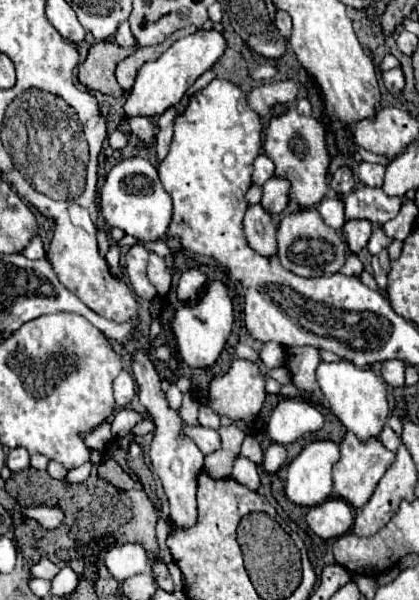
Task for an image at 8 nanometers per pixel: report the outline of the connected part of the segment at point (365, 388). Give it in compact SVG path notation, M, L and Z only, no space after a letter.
M346 359L338 363L320 363L316 377L318 377L318 385L324 397L330 403L332 413L340 419L340 423L348 431L352 431L360 441L378 439L390 415L384 381L378 379L370 369L360 369Z

